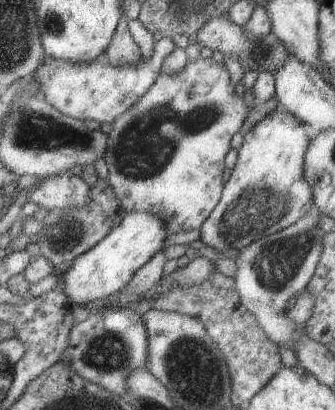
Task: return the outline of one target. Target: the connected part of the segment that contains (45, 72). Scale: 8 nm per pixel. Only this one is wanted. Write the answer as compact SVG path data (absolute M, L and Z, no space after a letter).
M164 36L159 41L153 42L152 54L150 56L147 58L140 57L133 65L121 67L104 64L96 59L87 63L79 63L44 56L43 61L35 68L35 72L31 78L39 86L40 95L58 112L81 121L92 119L100 124L106 124L106 122L111 124L122 111L132 106L147 91L147 88L152 84L152 81L161 70L162 59L174 47L170 38Z

